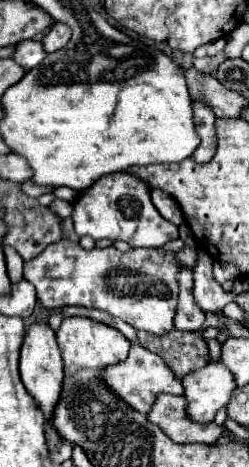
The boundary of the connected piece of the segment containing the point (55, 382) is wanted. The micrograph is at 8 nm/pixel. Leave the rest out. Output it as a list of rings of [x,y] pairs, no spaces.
[[[44,322],[32,324],[26,332],[26,336],[24,336],[24,342],[22,342],[22,348],[20,348],[20,376],[22,376],[22,382],[24,382],[26,390],[36,398],[38,406],[42,408],[42,412],[46,416],[48,448],[56,450],[56,446],[62,440],[54,434],[54,428],[50,426],[50,418],[52,418],[54,406],[60,398],[60,388],[62,388],[62,376],[64,374],[62,374],[62,356],[60,356],[60,348],[58,348],[58,342],[56,342],[56,332]]]

